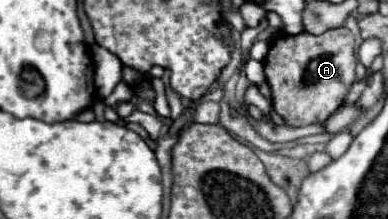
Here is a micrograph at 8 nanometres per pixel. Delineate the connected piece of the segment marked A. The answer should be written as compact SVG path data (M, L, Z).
M345 27L331 29L323 35L283 35L271 43L263 69L273 107L289 127L323 123L343 105L343 97L355 81L353 35Z

